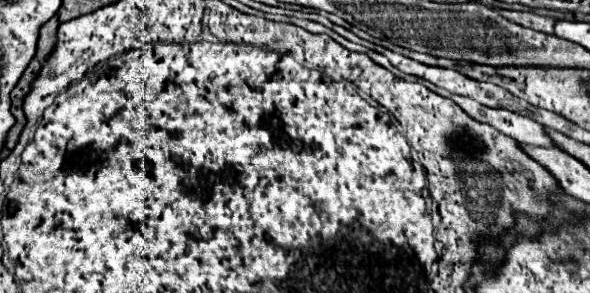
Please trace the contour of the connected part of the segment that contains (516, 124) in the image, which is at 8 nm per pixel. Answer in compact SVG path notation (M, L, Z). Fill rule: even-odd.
M418 79L422 81L430 91L448 97L452 101L456 101L456 105L460 105L472 119L480 121L480 123L488 123L490 127L500 129L504 135L516 139L518 143L526 143L526 145L538 145L538 147L556 147L552 143L552 139L548 139L548 135L544 135L544 127L540 123L536 123L534 119L528 119L524 115L512 113L508 109L490 109L484 107L468 97L460 97L460 95L452 95L446 89L436 87L434 83L426 81L426 79Z

